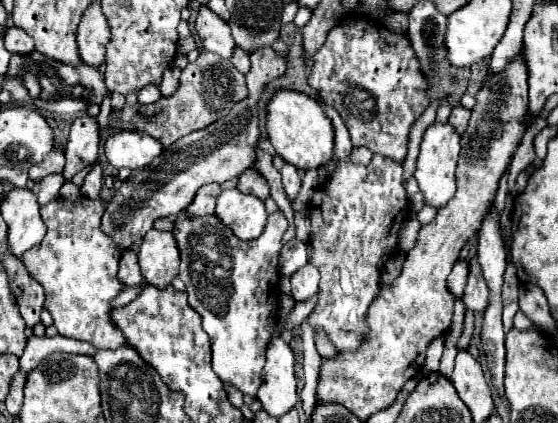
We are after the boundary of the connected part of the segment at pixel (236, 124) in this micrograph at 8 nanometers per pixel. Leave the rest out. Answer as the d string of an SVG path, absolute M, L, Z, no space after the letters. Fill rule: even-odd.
M261 46L251 54L251 70L245 74L249 96L237 102L231 112L213 122L203 130L195 130L185 138L179 138L173 146L163 150L145 170L135 170L129 180L125 180L115 196L107 202L105 214L101 218L103 234L115 242L115 246L125 252L141 244L143 236L153 228L153 222L167 216L177 216L189 202L193 202L197 190L205 184L223 184L229 178L239 176L243 170L253 166L255 144L259 140L259 114L257 100L263 86L285 72L285 56L277 56L273 48Z

